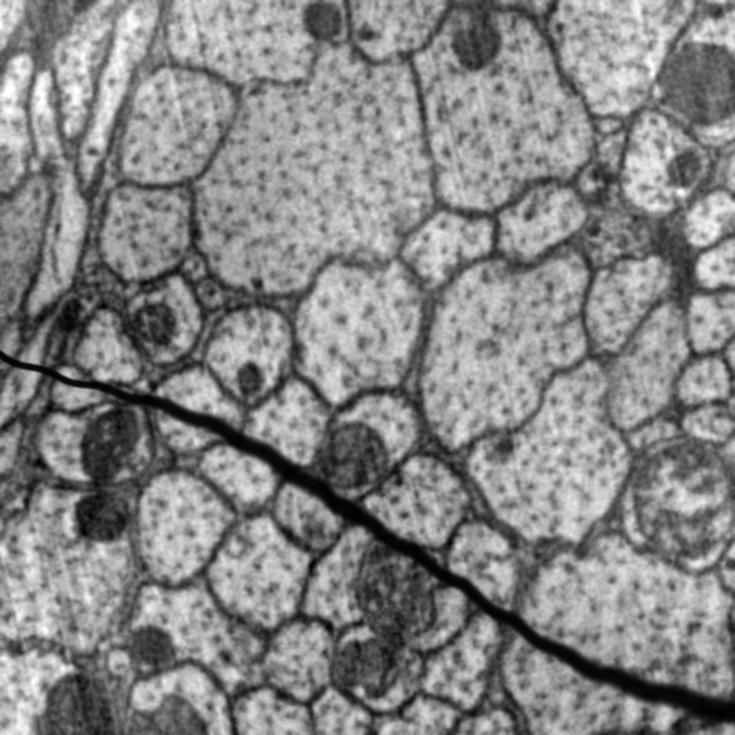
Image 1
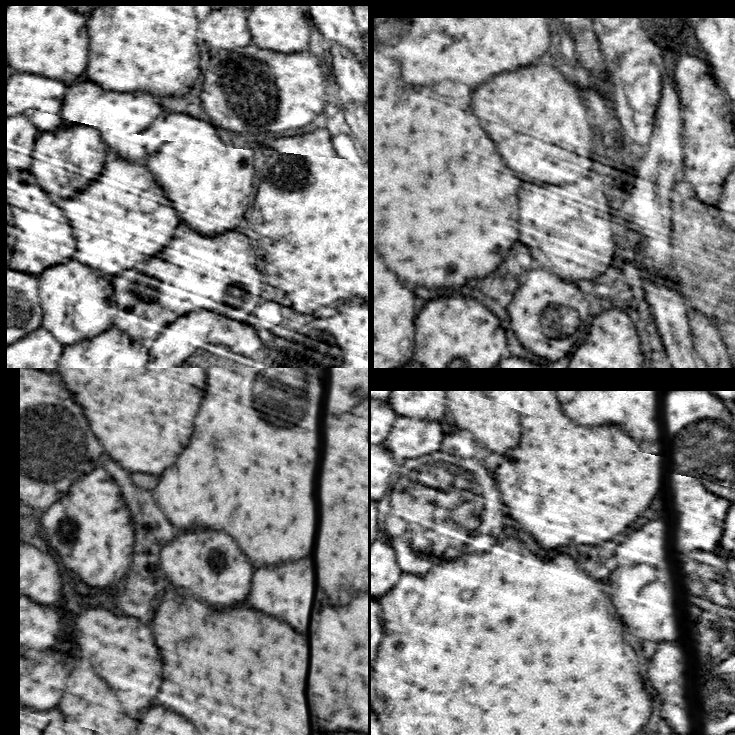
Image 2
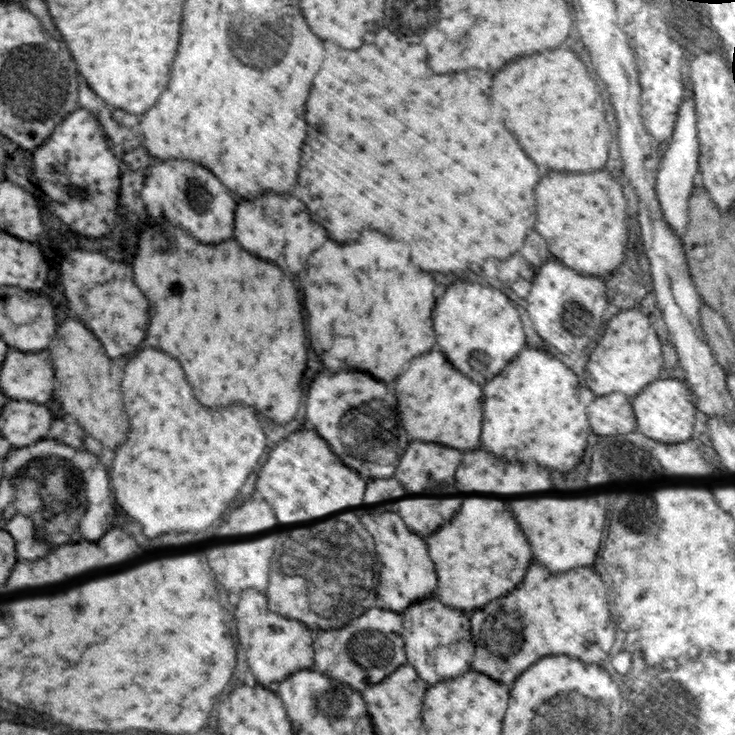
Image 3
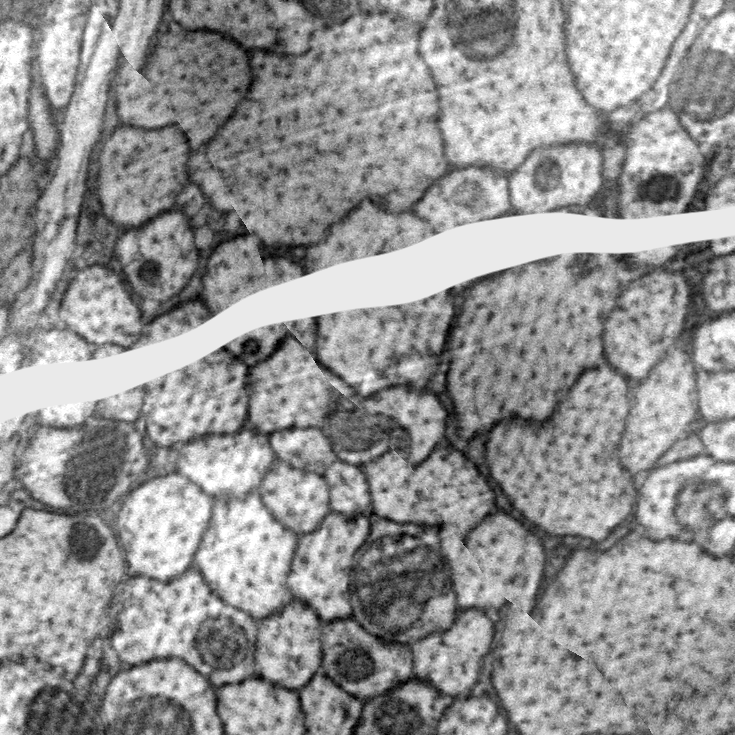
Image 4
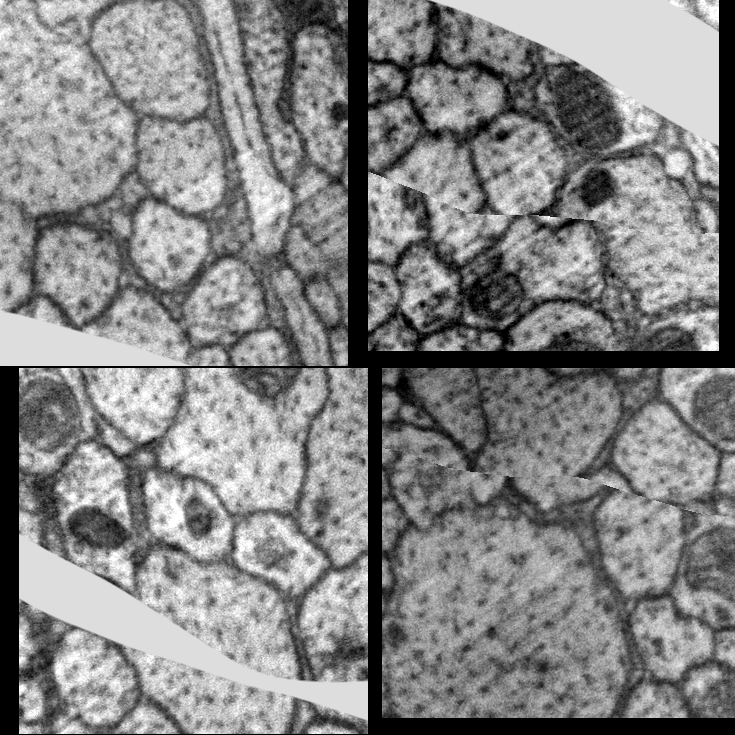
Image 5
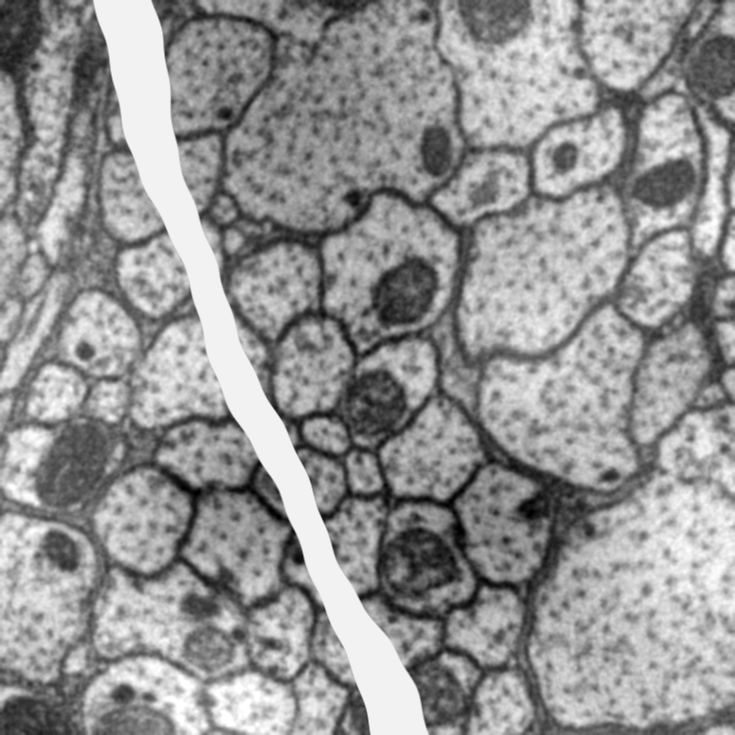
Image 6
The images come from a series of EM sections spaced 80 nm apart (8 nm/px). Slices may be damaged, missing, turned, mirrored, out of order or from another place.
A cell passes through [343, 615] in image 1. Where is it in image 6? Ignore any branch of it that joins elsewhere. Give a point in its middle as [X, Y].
[347, 550]

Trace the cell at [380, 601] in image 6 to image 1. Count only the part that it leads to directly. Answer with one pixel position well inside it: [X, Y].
[375, 671]

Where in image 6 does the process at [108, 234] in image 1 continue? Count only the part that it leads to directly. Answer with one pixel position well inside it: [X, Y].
[138, 192]

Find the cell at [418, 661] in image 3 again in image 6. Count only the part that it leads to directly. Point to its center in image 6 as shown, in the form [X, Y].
[279, 634]

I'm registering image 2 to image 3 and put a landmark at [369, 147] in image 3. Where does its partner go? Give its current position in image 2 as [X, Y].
[360, 504]

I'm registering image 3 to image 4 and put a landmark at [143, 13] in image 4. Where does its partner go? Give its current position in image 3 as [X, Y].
[597, 25]

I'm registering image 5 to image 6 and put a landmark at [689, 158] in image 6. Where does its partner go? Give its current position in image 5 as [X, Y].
[77, 505]

